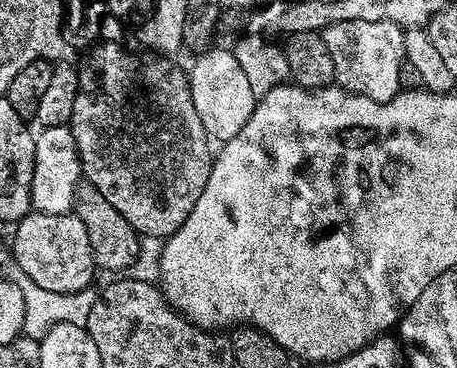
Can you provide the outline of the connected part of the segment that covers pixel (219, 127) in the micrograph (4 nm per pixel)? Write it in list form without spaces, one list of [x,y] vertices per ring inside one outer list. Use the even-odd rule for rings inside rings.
[[[211,47],[196,58],[198,60],[189,69],[189,86],[195,111],[203,122],[205,133],[212,140],[224,143],[230,141],[243,129],[243,125],[253,114],[257,98],[232,50],[217,48]]]

